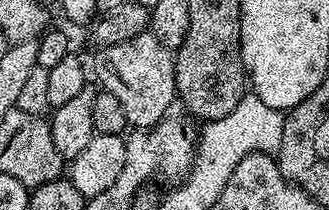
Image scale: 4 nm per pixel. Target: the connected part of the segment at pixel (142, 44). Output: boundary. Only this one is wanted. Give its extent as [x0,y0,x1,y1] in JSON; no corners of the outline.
[92,34,176,129]

